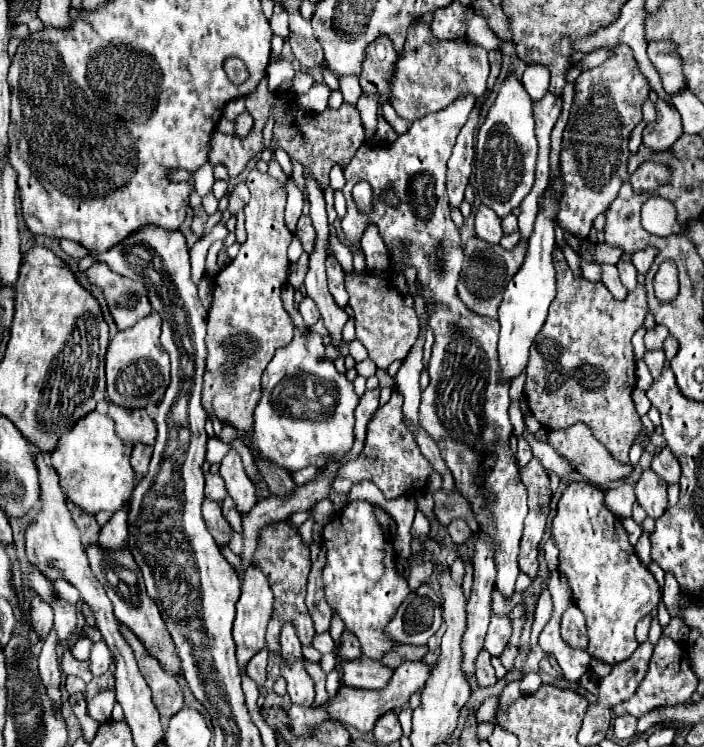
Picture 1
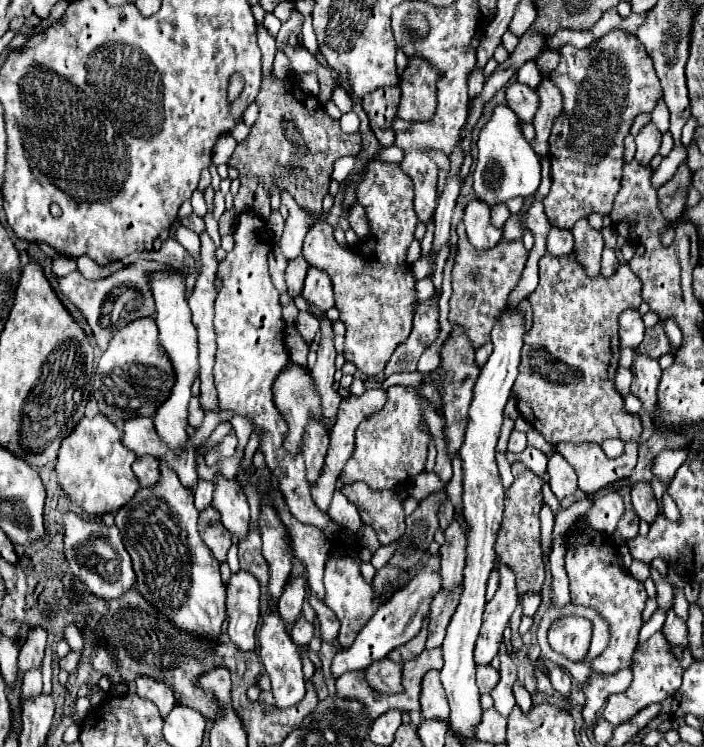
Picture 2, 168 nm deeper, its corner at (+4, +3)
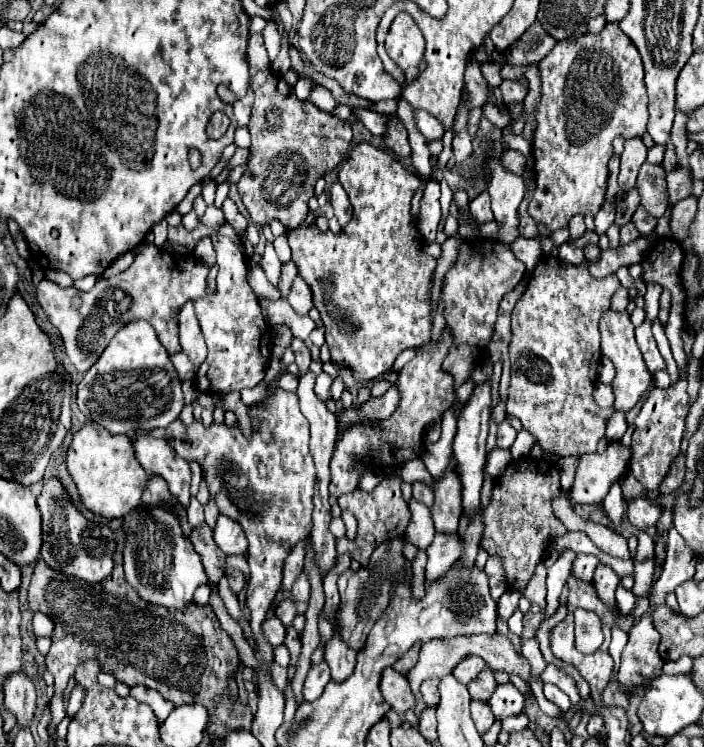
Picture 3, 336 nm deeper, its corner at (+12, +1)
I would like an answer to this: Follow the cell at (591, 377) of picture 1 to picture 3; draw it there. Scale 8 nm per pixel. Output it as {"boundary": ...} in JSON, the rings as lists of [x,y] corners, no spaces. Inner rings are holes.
{"boundary":[[[544,256],[512,310],[512,380],[506,410],[538,438],[544,450],[558,456],[594,452],[614,412],[614,408],[602,410],[594,402],[592,390],[602,362],[598,322],[604,310],[610,310],[610,298],[622,284],[616,274],[602,280],[594,278],[588,266],[588,260],[574,266],[556,256]]]}

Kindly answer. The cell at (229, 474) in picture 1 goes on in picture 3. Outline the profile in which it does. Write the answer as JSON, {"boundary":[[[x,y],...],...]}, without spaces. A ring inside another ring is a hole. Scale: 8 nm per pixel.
{"boundary":[[[226,514],[218,516],[214,528],[214,542],[224,554],[246,554],[248,542],[244,538],[244,530],[240,530],[238,522],[232,522]]]}

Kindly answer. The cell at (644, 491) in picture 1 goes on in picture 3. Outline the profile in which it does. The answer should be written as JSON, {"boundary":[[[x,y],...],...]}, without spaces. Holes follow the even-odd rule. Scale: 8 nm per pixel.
{"boundary":[[[634,498],[628,502],[626,516],[628,516],[630,524],[640,530],[654,526],[660,518],[660,504],[650,498]]]}

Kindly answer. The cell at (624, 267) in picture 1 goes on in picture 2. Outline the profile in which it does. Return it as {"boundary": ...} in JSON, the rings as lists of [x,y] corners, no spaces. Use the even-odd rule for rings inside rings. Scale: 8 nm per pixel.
{"boundary":[[[604,248],[604,252],[602,252],[602,266],[600,266],[600,274],[602,274],[604,278],[610,278],[610,276],[616,272],[616,268],[618,268],[618,260],[616,260],[614,252],[612,252],[610,248]]]}

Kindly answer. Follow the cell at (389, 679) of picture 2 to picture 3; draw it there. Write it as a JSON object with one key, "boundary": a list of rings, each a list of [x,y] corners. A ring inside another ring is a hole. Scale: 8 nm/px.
{"boundary":[[[386,668],[380,680],[380,692],[384,696],[384,700],[398,712],[404,714],[406,710],[414,708],[414,696],[410,692],[408,680],[404,674],[398,674],[392,668]]]}

